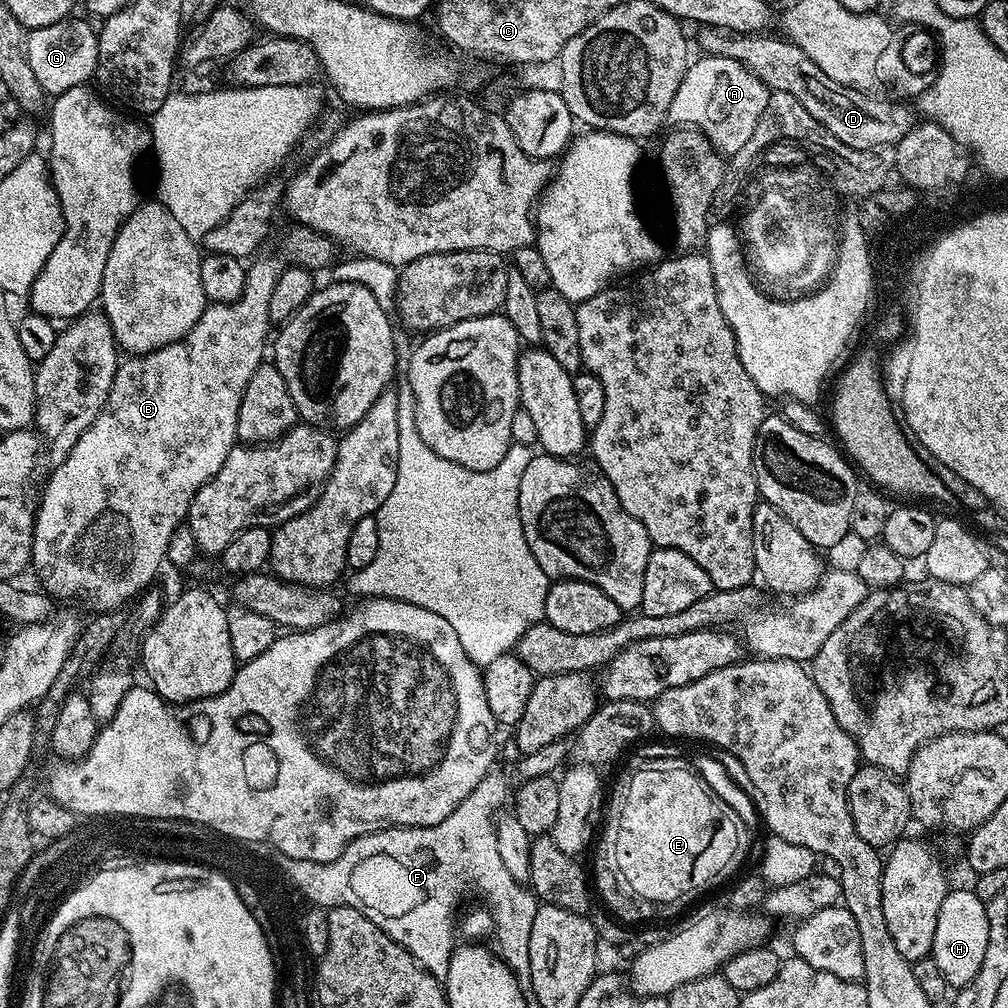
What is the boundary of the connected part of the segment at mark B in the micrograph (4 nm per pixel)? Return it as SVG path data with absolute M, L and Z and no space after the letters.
M257 255L247 265L248 277L238 299L231 300L228 304L209 303L202 316L198 318L196 325L181 340L175 340L173 344L167 344L153 352L147 352L145 356L132 356L125 364L123 361L117 367L114 386L110 386L108 401L98 414L98 418L94 418L92 425L86 430L86 434L82 434L82 438L78 438L78 442L74 442L74 450L70 450L68 457L51 469L52 477L49 478L48 485L44 488L44 497L40 500L40 508L38 504L34 512L36 529L32 535L31 562L31 567L36 568L36 576L40 579L41 585L39 584L39 587L49 597L55 598L57 596L60 600L89 600L97 613L110 612L120 610L120 607L127 600L130 600L129 602L135 601L153 583L151 580L155 578L160 563L163 565L168 555L170 534L174 534L178 525L185 523L188 508L192 499L195 498L196 491L212 476L216 475L218 470L222 470L222 462L226 462L226 454L230 454L230 450L238 444L236 439L238 406L242 394L246 390L246 382L250 382L250 374L254 374L254 370L258 370L258 366L266 356L266 345L270 340L270 332L268 336L268 327L270 327L268 303L270 302L270 294L274 294L274 282L278 282L282 267L281 261L275 255L273 255L274 257L264 255Z

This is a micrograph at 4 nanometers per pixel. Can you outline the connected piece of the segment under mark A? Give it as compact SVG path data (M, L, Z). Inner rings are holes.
M701 55L699 59L689 63L682 86L678 86L674 102L670 102L667 123L681 128L695 128L721 156L735 157L754 134L754 128L762 118L762 110L766 110L770 89L734 58Z

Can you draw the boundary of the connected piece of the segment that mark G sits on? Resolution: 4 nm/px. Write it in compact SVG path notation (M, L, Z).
M67 18L56 25L42 26L27 33L24 41L24 53L28 56L30 70L38 78L45 93L59 94L87 85L96 75L98 64L98 35L95 27L91 28L84 20Z

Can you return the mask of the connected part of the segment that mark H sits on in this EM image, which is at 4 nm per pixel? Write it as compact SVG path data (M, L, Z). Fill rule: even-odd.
M972 890L960 892L956 896L957 902L964 908L952 909L956 904L955 896L956 893L950 894L942 902L930 958L938 962L938 970L942 970L945 982L953 989L959 990L967 986L974 974L978 974L978 966L982 966L988 941L988 909L985 901L979 900Z

